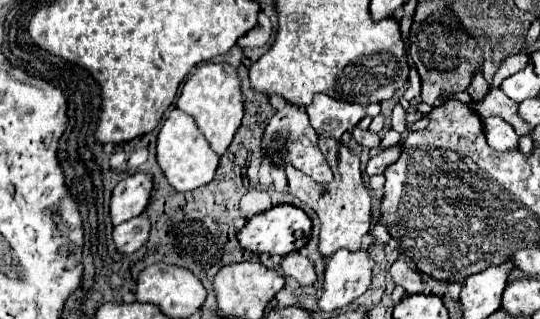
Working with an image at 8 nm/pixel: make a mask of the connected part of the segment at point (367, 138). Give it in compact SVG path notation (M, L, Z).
M355 127L353 131L353 137L355 137L355 141L359 143L359 145L363 145L363 147L369 147L371 149L371 145L379 145L381 143L381 137L377 135L377 133L371 133L371 131L361 131L359 127Z

